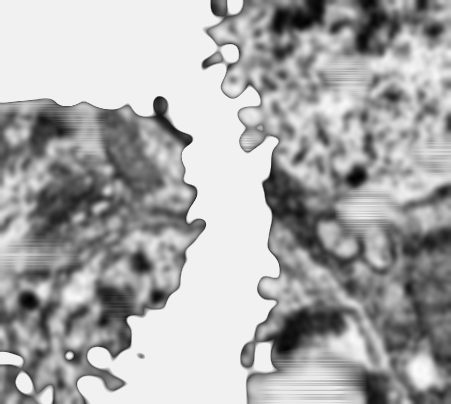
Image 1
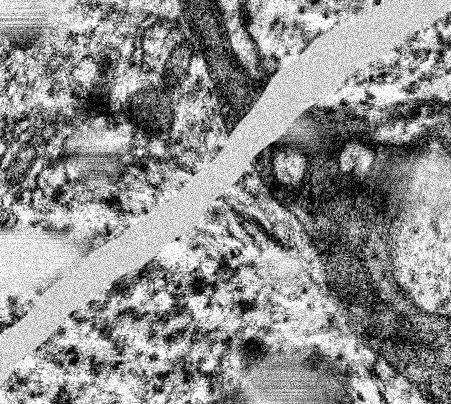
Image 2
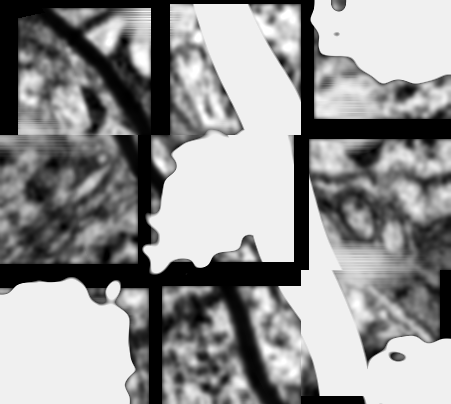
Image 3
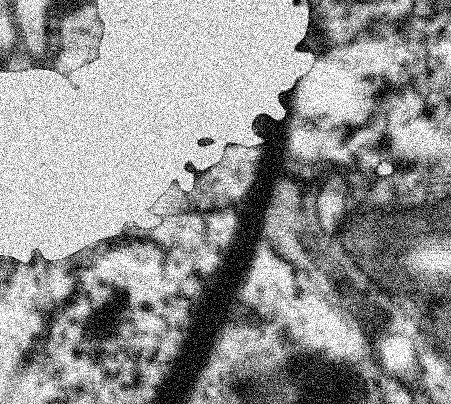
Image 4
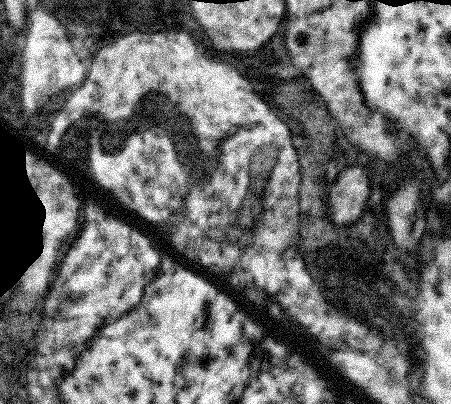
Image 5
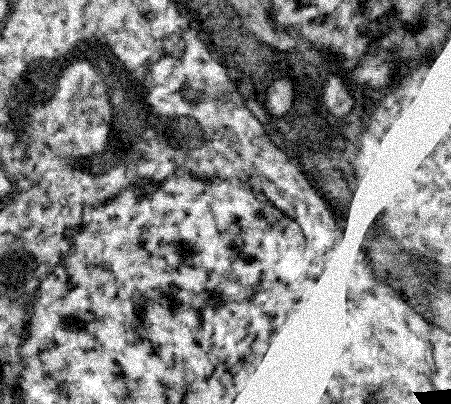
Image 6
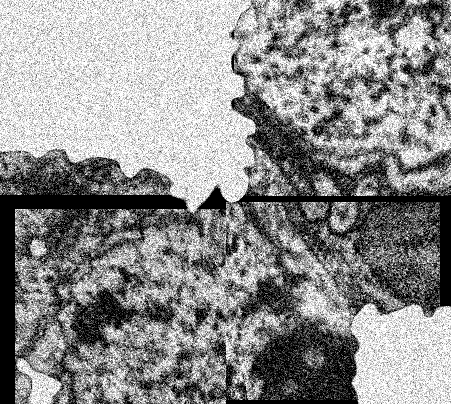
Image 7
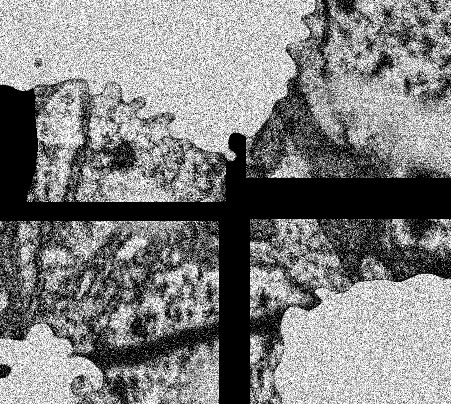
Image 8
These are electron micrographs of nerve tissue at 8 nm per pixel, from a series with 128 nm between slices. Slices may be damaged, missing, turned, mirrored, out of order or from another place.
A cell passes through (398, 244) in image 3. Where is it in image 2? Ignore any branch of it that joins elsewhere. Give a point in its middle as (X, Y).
(355, 158)

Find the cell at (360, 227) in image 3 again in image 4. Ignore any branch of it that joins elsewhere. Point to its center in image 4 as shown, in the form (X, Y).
(289, 194)

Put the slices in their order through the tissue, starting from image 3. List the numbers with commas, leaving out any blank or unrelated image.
3, 1, 7, 4, 8, 2, 6, 5

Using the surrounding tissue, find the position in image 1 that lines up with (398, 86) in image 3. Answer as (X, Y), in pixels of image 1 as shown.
(365, 133)

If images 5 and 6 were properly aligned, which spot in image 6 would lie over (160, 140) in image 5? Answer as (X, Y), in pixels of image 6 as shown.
(92, 74)

